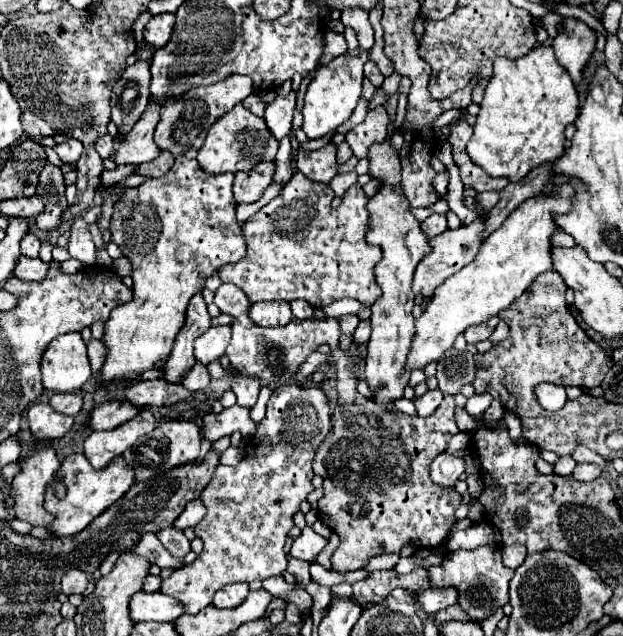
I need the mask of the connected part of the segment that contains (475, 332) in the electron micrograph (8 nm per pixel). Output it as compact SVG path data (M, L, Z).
M490 318L488 322L484 322L484 324L480 324L480 326L470 326L470 328L464 332L464 338L468 340L468 344L478 344L478 342L482 342L482 340L488 340L490 334L494 332L496 324L498 324L498 318Z

